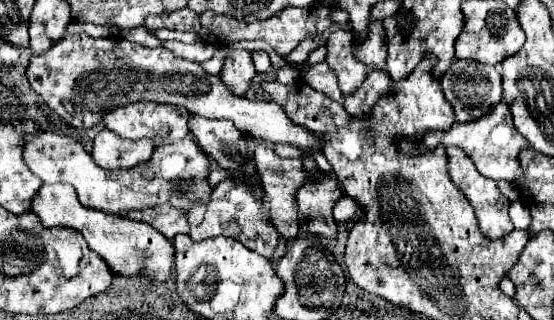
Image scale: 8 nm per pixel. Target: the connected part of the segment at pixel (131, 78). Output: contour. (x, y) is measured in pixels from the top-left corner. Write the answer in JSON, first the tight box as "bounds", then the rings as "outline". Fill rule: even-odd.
{"bounds":[27,32,323,150],"outline":[[[85,32],[67,34],[49,52],[31,56],[27,66],[27,78],[31,88],[45,100],[49,108],[59,108],[67,114],[67,124],[77,128],[91,128],[113,108],[131,104],[135,100],[147,100],[157,104],[183,106],[185,110],[203,118],[227,118],[253,140],[267,140],[273,144],[289,144],[301,150],[323,148],[323,138],[315,132],[295,124],[285,110],[267,100],[247,100],[235,96],[221,84],[219,76],[207,74],[199,64],[183,60],[167,48],[145,48],[125,38],[91,38]],[[65,102],[71,102],[75,112],[65,110]]]}

